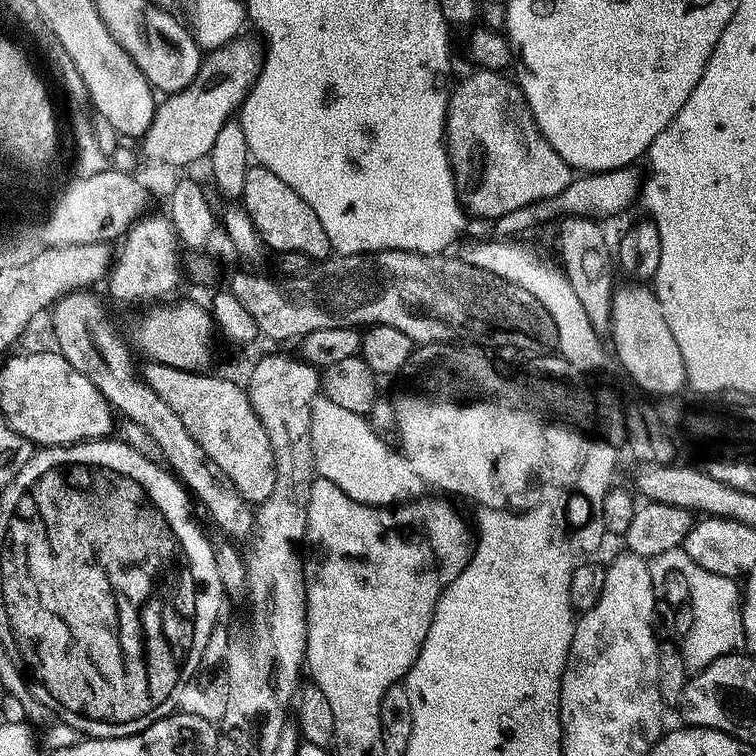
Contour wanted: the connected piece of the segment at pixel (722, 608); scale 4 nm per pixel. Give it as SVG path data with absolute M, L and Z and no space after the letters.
M682 550L663 557L662 564L665 564L665 569L682 574L690 582L690 605L694 610L695 623L692 635L685 636L682 640L686 660L711 662L737 655L746 644L741 585L737 581L702 570Z

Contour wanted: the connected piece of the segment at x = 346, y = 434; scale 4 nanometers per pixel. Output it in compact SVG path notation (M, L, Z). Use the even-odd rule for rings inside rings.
M323 398L312 406L312 445L317 473L334 482L354 502L371 508L392 508L415 502L425 495L426 486L403 451L382 442L365 417L341 410Z

